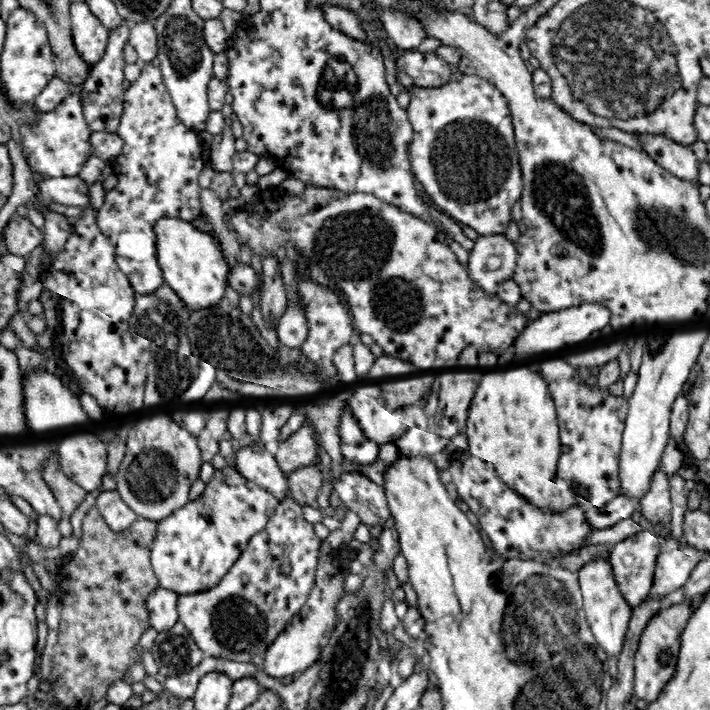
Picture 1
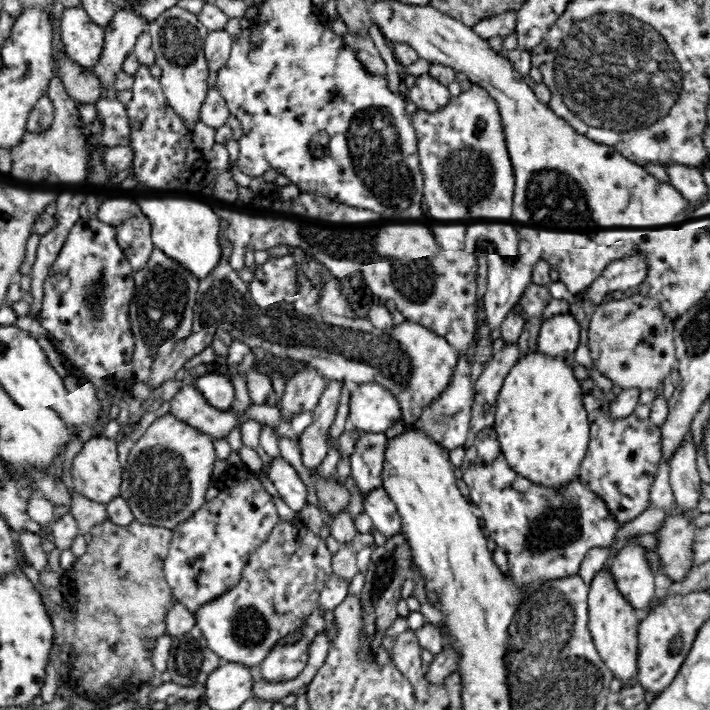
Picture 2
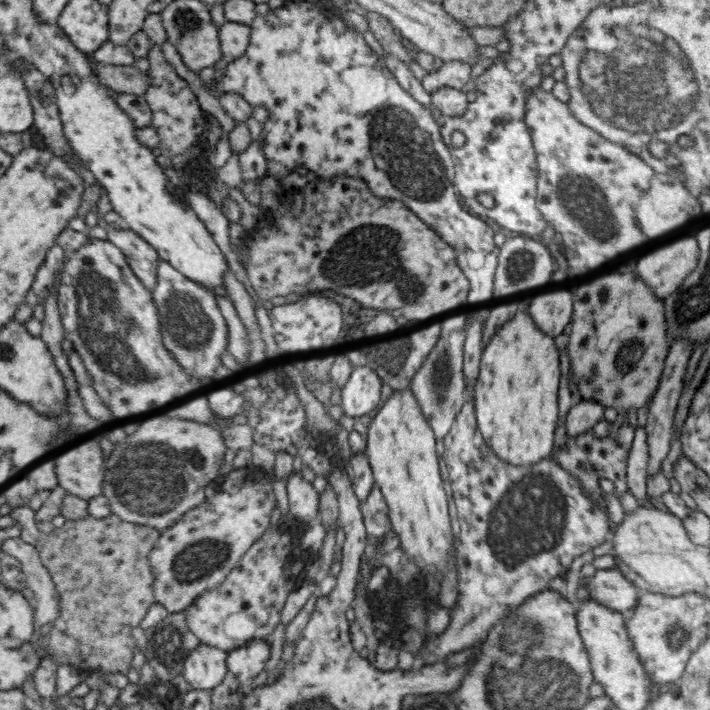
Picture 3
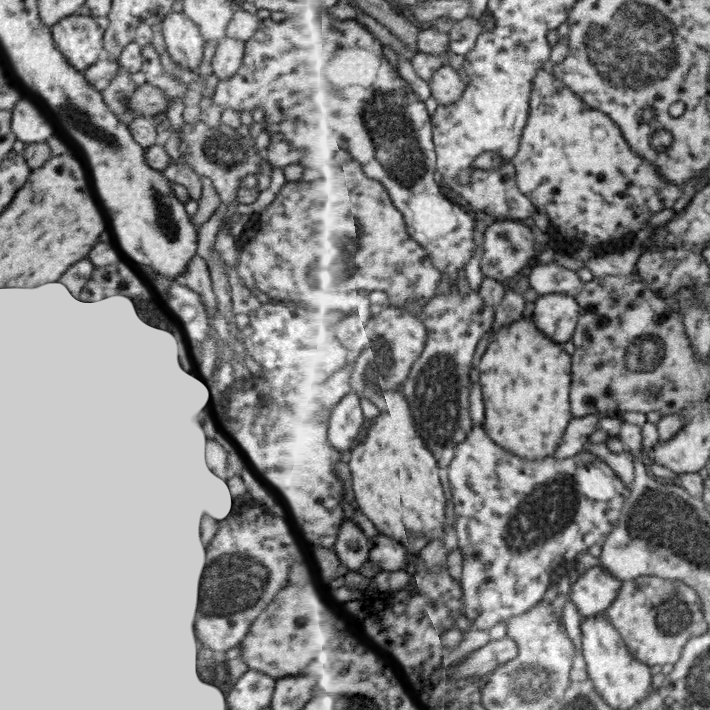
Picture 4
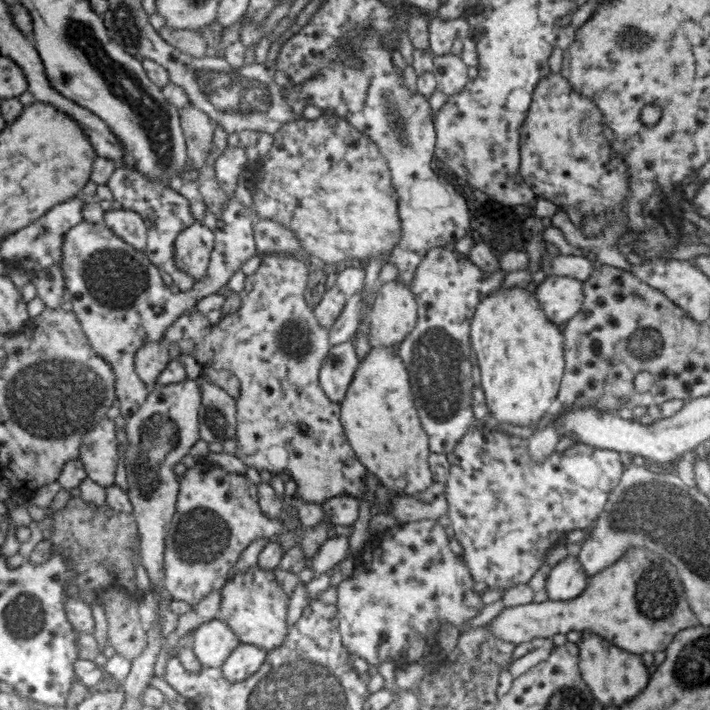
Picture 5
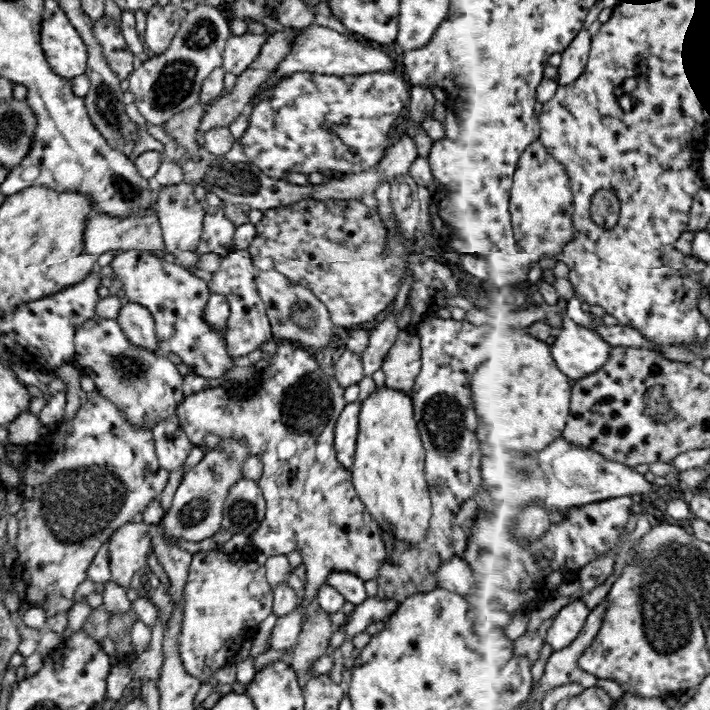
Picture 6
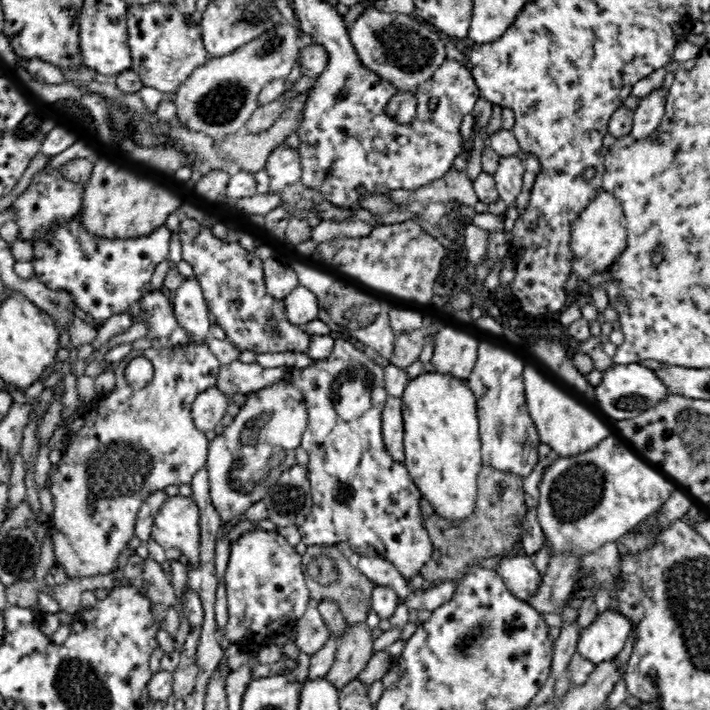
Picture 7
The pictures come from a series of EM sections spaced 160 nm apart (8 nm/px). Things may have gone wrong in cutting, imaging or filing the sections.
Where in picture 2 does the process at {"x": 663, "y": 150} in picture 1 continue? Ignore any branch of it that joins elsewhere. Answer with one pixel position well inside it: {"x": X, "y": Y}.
{"x": 686, "y": 180}

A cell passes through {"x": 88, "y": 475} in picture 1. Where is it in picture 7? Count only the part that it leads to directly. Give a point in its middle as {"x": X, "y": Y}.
{"x": 177, "y": 524}

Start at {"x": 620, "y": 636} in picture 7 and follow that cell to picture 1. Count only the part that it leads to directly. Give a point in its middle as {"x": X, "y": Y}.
{"x": 633, "y": 560}

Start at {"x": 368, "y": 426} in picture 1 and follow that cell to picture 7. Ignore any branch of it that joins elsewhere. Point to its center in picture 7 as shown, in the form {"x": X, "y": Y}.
{"x": 392, "y": 421}

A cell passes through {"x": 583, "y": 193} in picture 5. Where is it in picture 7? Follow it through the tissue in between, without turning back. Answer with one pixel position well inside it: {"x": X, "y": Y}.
{"x": 598, "y": 235}

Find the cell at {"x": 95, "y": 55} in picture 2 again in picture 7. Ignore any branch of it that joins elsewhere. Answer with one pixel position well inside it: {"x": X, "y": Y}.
{"x": 103, "y": 23}

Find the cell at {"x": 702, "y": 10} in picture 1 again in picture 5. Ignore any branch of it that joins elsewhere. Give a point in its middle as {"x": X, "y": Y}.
{"x": 674, "y": 41}

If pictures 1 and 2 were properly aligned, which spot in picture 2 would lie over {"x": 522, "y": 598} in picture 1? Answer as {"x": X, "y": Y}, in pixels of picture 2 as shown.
{"x": 526, "y": 596}

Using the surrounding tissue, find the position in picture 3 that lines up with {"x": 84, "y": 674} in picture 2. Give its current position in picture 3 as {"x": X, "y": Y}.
{"x": 46, "y": 650}

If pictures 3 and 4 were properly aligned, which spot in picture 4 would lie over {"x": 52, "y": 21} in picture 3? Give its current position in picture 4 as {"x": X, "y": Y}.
{"x": 45, "y": 46}

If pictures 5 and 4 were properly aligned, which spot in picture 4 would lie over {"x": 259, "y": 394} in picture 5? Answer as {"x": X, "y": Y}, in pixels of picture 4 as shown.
{"x": 266, "y": 455}

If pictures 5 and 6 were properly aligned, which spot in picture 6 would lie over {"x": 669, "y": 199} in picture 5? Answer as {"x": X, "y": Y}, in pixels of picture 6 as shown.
{"x": 652, "y": 260}

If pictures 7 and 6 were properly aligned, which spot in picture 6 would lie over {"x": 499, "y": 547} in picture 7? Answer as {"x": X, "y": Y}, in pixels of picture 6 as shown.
{"x": 453, "y": 547}

